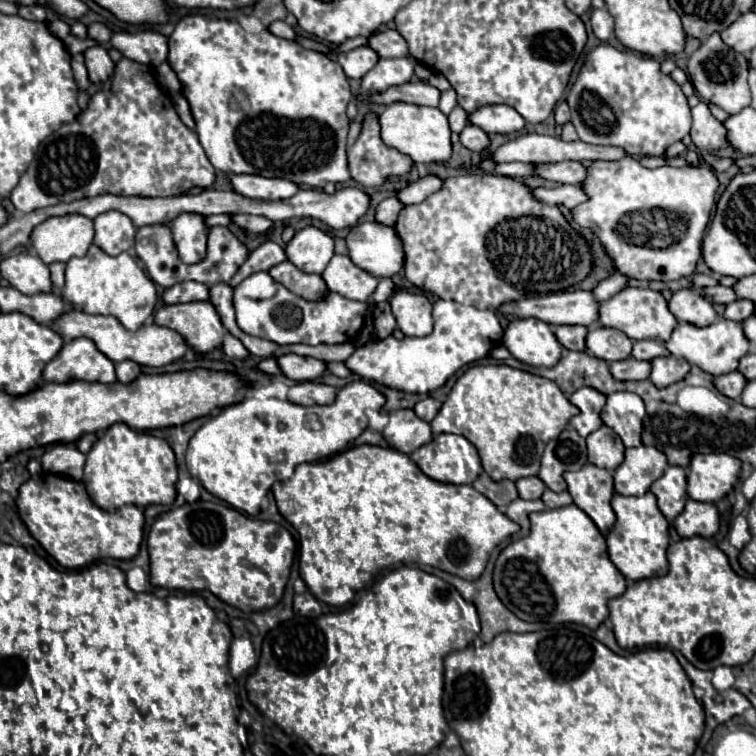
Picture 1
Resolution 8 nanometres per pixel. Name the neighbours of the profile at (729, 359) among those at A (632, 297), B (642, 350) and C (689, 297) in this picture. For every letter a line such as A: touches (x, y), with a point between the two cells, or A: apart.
A: touches (672, 332)
B: touches (666, 347)
C: touches (699, 325)

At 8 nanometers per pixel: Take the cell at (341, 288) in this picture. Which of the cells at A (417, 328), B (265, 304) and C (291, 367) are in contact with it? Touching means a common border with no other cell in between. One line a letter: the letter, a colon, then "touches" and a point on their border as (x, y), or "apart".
A: apart
B: touches (347, 297)
C: apart

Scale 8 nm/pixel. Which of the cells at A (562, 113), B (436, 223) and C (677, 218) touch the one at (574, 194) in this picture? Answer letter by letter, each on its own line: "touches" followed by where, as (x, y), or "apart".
A: apart
B: touches (542, 200)
C: touches (585, 201)

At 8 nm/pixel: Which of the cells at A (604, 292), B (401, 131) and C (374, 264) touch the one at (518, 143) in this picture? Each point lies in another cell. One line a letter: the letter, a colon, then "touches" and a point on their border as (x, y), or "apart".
A: apart
B: apart
C: apart

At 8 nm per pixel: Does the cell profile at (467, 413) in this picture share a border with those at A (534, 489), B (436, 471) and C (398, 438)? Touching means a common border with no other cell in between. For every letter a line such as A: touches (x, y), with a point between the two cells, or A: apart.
A: touches (525, 477)
B: touches (468, 441)
C: touches (431, 429)

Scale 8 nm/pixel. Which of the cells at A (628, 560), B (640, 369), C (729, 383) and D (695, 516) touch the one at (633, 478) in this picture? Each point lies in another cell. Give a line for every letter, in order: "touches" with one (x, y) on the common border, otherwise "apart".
A: touches (631, 495)
B: apart
C: apart
D: apart

